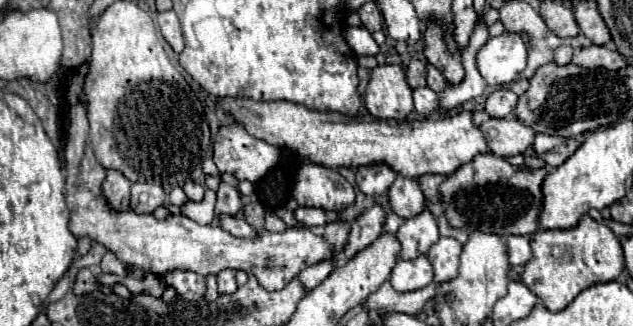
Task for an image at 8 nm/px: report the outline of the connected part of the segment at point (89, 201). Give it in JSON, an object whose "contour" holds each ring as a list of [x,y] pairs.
{"contour":[[[81,93],[79,101],[69,109],[65,169],[65,195],[69,195],[67,201],[71,211],[71,233],[75,237],[87,235],[93,241],[105,245],[127,269],[141,267],[145,273],[155,275],[175,269],[187,269],[199,275],[217,275],[223,269],[241,269],[255,275],[263,289],[277,291],[283,289],[293,277],[297,277],[299,271],[333,257],[333,245],[329,245],[323,235],[315,235],[307,227],[293,227],[285,229],[283,233],[271,233],[263,229],[253,239],[243,239],[223,231],[217,223],[199,225],[183,215],[169,215],[169,219],[159,221],[153,215],[137,215],[137,211],[113,209],[101,189],[107,169],[95,159],[89,143],[85,93]]]}

